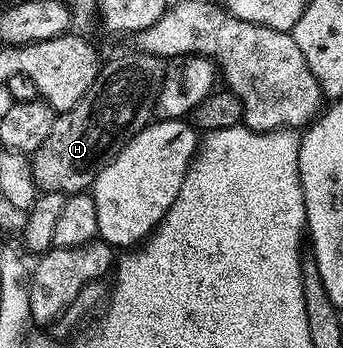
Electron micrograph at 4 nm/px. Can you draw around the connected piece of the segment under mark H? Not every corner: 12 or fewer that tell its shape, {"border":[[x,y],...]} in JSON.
{"border":[[115,57],[30,158],[45,193],[82,193],[156,120],[167,74]]}

